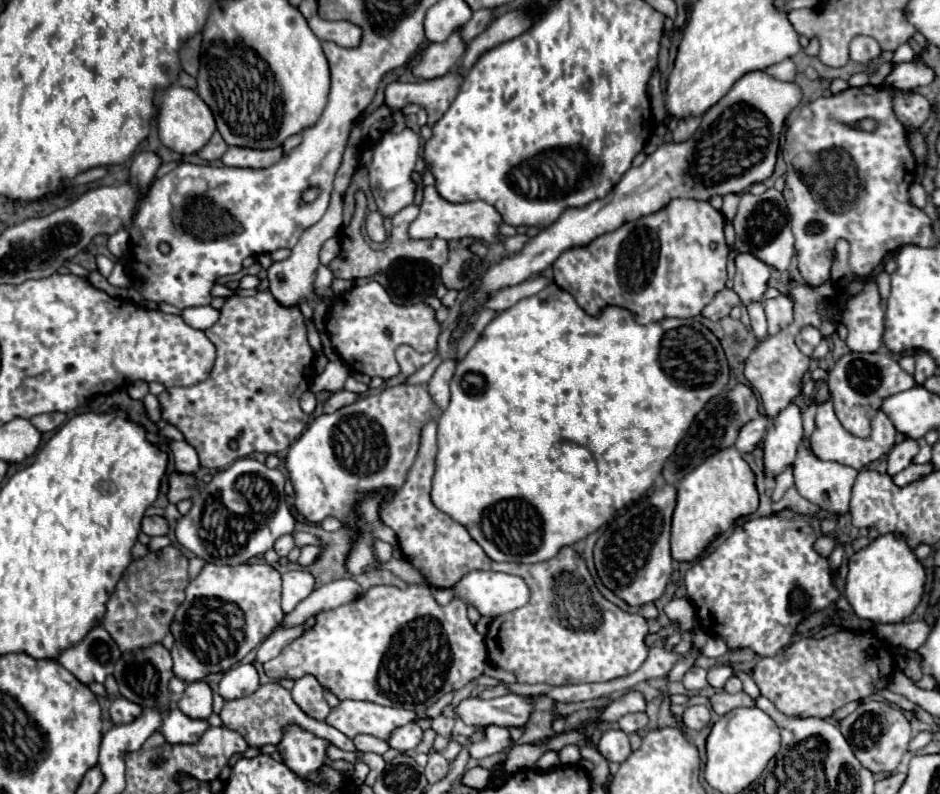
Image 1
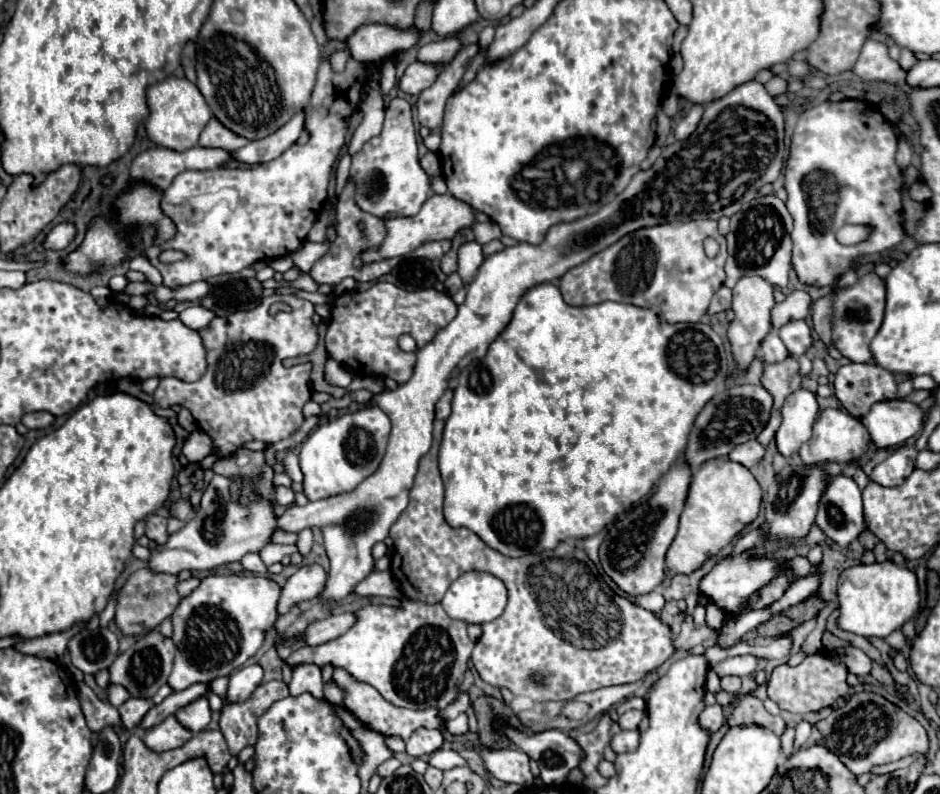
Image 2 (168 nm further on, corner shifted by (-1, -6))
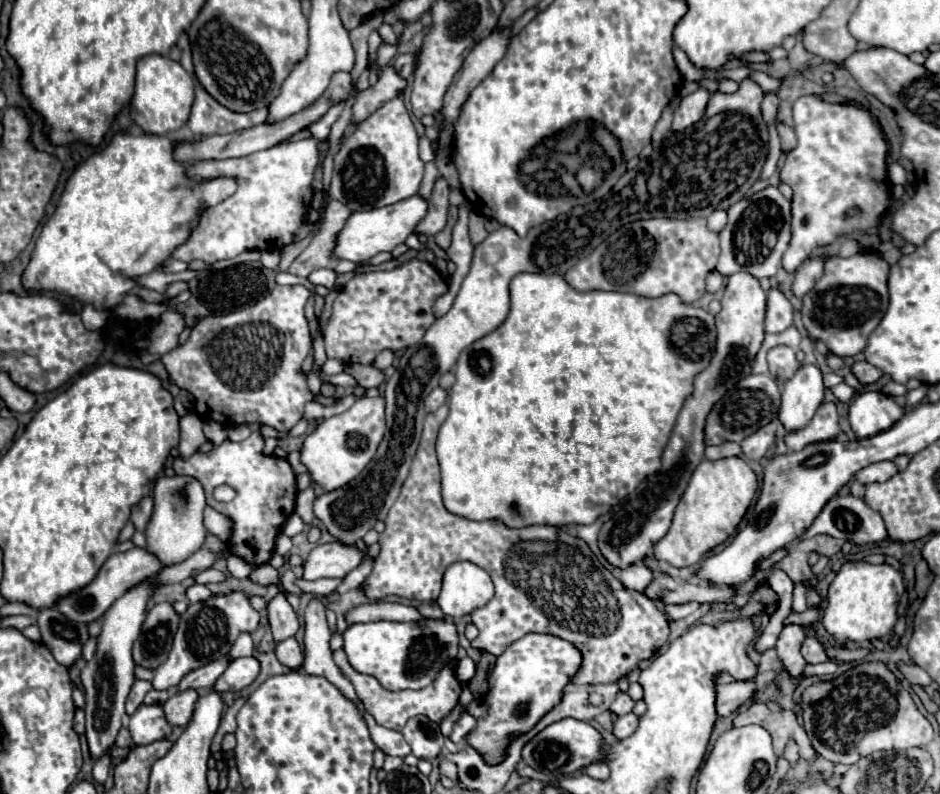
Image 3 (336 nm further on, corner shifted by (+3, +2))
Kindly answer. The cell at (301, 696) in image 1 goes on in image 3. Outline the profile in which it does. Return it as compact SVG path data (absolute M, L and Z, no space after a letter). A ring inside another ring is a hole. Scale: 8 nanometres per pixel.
M289 637L289 639L285 639L283 643L279 643L279 645L275 647L275 655L277 655L277 659L279 659L285 667L289 667L291 671L301 671L303 663L305 663L305 651L303 651L303 647L297 643L295 637Z

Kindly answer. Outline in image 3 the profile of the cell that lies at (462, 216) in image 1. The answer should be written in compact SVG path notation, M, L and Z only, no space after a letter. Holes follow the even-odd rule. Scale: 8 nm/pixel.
M415 195L389 207L353 213L337 237L333 255L339 259L349 259L353 263L363 263L379 253L391 253L397 245L405 243L405 239L413 233L417 223L421 223L421 219L425 217L425 207L429 207L427 199L423 199L421 195Z

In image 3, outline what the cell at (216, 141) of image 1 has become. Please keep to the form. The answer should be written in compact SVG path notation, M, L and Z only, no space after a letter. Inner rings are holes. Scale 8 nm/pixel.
M197 85L187 127L193 135L223 135L229 131L241 131L245 127L255 127L265 119L267 109L257 109L251 113L229 111L227 107L219 105L201 85Z

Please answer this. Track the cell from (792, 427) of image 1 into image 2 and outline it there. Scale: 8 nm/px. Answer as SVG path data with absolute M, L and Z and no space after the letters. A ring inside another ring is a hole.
M797 389L787 397L783 407L783 421L775 435L777 449L783 455L793 455L799 451L803 441L811 437L813 423L819 417L817 395L809 389Z

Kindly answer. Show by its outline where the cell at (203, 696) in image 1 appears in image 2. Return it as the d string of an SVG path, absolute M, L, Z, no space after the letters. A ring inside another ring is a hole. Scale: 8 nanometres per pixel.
M201 697L201 699L197 699L197 701L193 701L193 703L185 705L185 707L181 707L175 713L175 717L191 733L203 731L209 725L209 721L211 721L211 709L209 709L207 697Z

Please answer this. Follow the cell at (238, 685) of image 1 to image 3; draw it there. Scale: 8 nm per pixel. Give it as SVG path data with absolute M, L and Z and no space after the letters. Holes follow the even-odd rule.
M241 657L233 661L211 687L211 691L227 693L227 691L241 691L249 687L255 677L259 675L259 661L255 657Z

